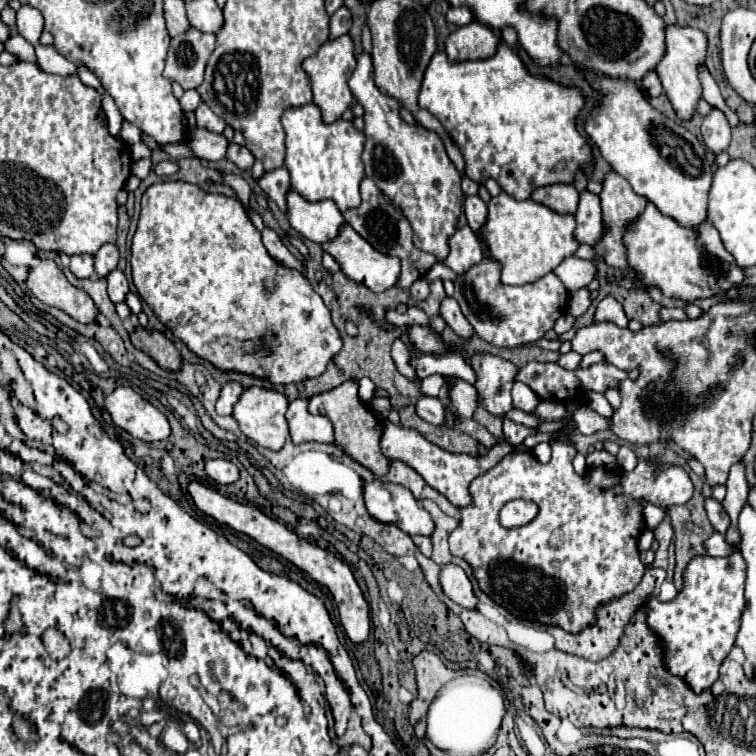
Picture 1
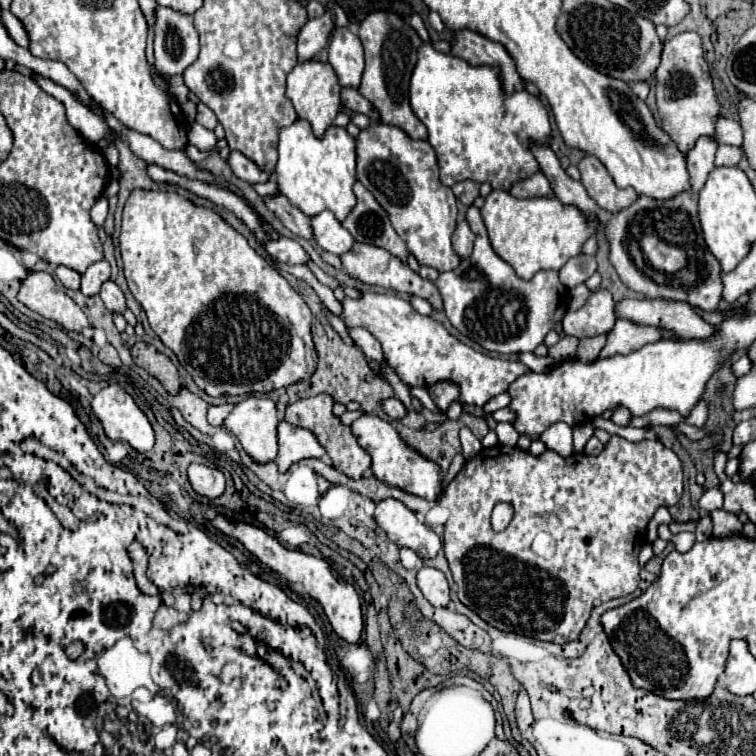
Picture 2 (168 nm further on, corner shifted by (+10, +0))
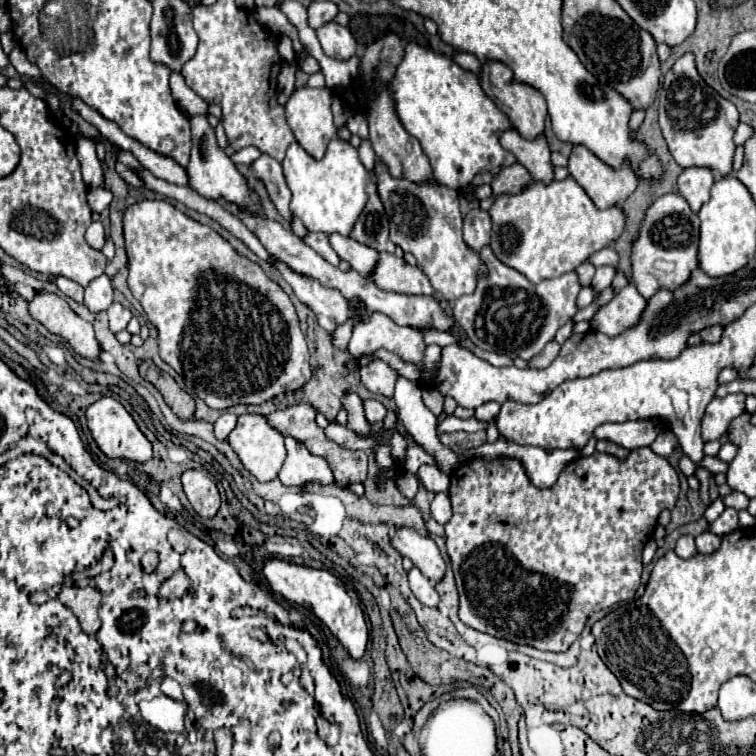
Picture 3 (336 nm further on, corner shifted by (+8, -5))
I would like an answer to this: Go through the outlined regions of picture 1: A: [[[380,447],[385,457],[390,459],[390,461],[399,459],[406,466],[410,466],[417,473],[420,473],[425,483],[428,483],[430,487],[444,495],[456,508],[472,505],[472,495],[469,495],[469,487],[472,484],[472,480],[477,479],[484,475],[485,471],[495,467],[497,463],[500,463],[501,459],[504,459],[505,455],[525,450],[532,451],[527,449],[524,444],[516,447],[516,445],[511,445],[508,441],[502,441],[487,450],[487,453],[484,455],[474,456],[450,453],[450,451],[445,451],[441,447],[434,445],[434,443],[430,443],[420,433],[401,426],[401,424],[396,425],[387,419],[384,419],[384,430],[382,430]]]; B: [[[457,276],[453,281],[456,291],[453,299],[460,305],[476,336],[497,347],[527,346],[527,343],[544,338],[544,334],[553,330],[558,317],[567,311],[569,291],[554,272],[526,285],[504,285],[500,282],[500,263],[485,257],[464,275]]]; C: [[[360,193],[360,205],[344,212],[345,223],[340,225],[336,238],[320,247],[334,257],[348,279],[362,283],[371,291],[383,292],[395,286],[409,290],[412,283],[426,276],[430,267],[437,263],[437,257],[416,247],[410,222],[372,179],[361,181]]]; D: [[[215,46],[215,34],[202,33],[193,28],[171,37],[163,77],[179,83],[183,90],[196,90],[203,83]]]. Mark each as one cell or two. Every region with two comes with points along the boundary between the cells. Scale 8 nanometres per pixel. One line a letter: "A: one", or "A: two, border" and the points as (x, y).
A: one
B: one
C: two, border (345, 222), (377, 250), (397, 258), (400, 269), (395, 285)
D: one

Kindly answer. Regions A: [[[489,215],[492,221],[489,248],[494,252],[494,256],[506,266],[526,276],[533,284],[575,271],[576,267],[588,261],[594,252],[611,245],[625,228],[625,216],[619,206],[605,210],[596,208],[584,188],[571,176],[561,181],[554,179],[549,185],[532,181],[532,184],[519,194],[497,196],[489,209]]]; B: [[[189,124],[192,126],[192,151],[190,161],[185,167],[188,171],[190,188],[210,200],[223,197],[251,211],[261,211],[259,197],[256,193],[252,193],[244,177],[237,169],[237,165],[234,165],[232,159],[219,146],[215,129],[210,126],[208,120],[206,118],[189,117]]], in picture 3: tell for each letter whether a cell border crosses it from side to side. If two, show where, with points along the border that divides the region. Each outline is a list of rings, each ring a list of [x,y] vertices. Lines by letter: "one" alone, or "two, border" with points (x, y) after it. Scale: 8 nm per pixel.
A: one
B: one

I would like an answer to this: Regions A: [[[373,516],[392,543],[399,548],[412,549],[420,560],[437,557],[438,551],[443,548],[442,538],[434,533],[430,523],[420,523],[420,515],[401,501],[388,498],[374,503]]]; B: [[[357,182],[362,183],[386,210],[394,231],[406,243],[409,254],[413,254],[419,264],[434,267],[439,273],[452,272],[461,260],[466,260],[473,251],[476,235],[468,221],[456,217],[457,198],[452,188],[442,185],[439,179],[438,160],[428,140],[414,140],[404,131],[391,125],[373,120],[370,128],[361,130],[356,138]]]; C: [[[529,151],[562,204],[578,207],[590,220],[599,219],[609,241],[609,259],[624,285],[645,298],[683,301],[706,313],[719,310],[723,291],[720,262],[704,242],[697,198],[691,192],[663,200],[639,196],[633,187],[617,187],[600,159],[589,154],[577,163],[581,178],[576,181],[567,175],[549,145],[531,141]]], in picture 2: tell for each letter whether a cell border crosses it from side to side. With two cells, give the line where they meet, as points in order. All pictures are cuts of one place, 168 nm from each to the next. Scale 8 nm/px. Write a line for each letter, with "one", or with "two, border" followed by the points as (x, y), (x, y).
A: one
B: two, border (458, 218), (452, 233), (451, 242), (453, 251), (461, 259)
C: two, border (580, 180), (585, 192), (606, 210), (617, 211), (624, 208), (638, 195)

